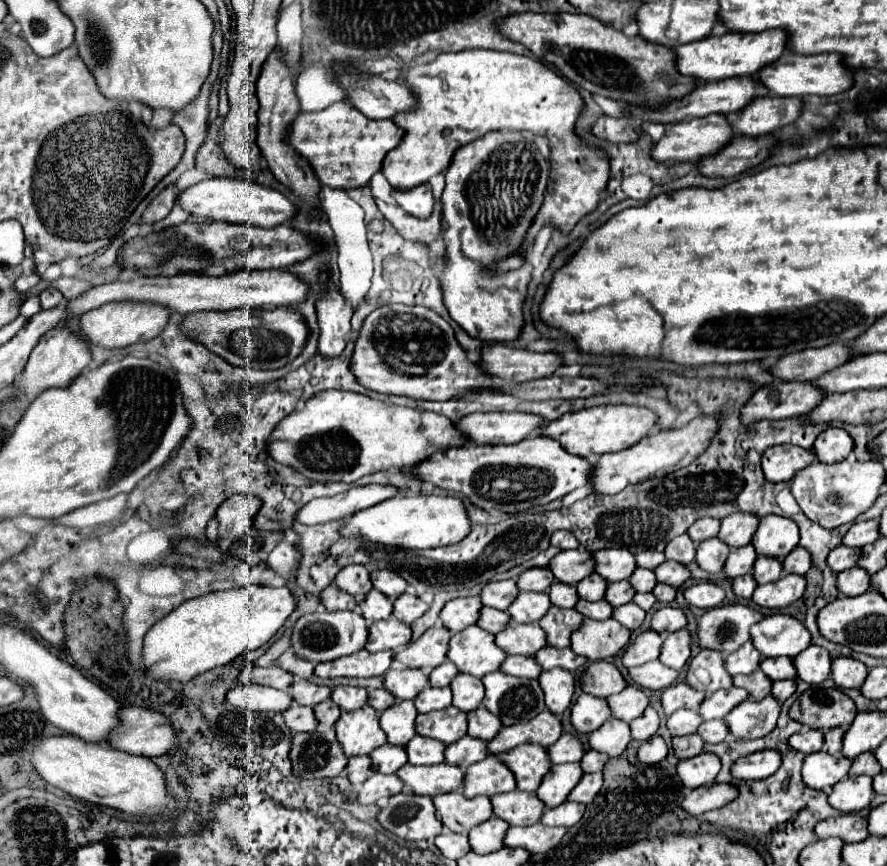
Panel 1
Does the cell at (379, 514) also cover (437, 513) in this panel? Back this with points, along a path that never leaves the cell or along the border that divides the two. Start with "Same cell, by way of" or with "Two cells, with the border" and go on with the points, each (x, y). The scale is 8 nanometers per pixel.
Same cell, by way of (438, 520)

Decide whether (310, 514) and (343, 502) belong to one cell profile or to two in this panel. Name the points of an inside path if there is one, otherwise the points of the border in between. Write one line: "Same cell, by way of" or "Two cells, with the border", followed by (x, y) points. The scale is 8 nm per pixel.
Same cell, by way of (327, 512)

